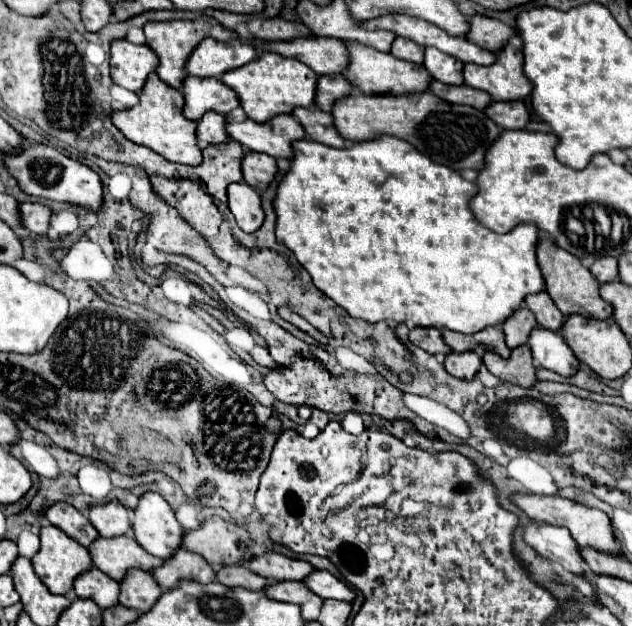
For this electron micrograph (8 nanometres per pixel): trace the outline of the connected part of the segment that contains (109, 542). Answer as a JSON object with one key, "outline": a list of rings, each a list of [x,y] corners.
{"outline":[[[131,535],[109,539],[97,537],[89,545],[89,555],[97,569],[117,581],[121,581],[125,577],[125,571],[131,567],[139,567],[151,573],[151,569],[161,565],[161,559],[147,553]]]}

